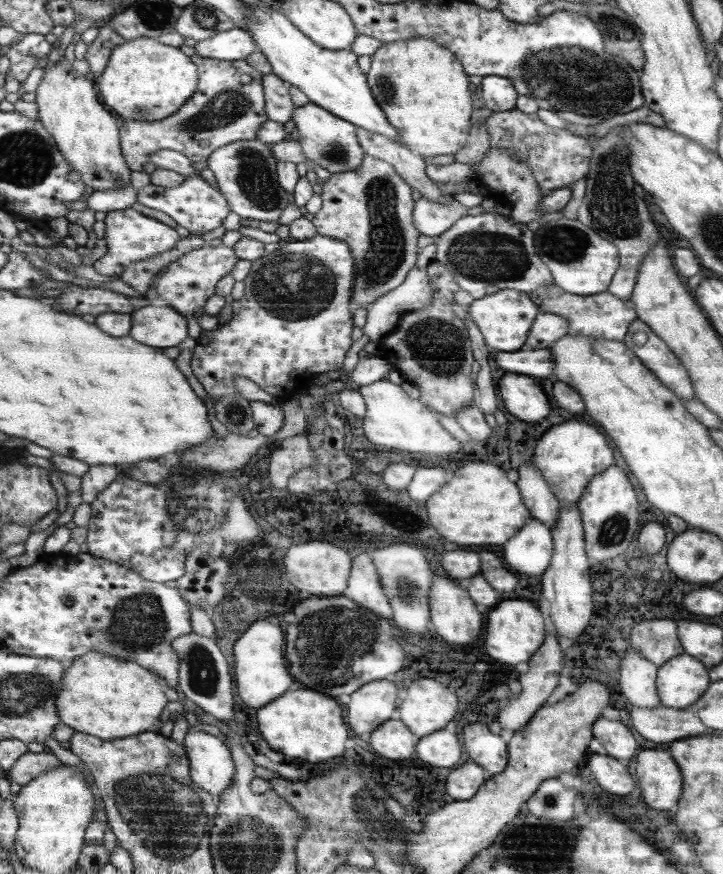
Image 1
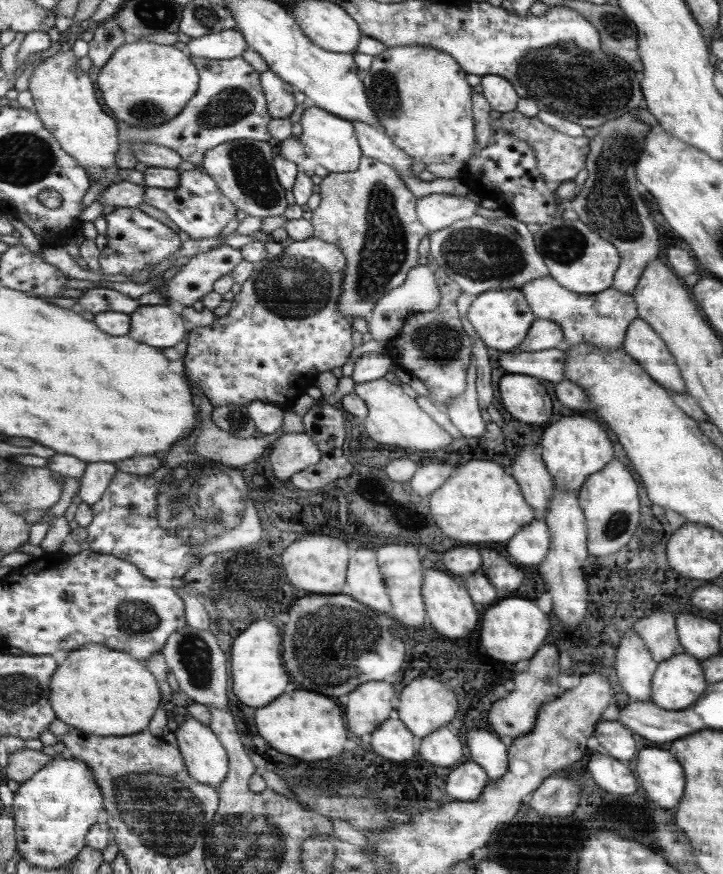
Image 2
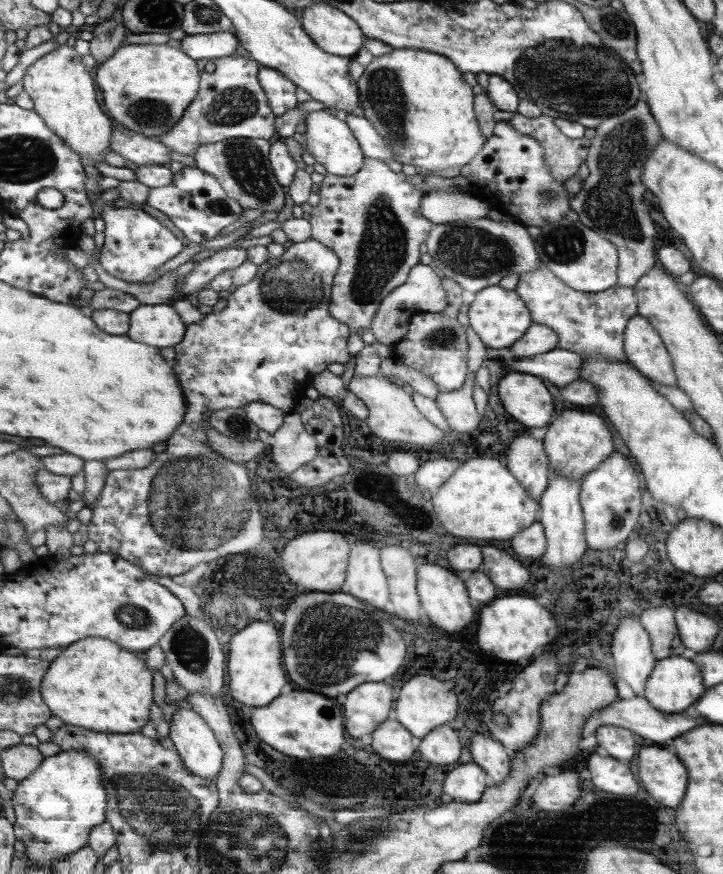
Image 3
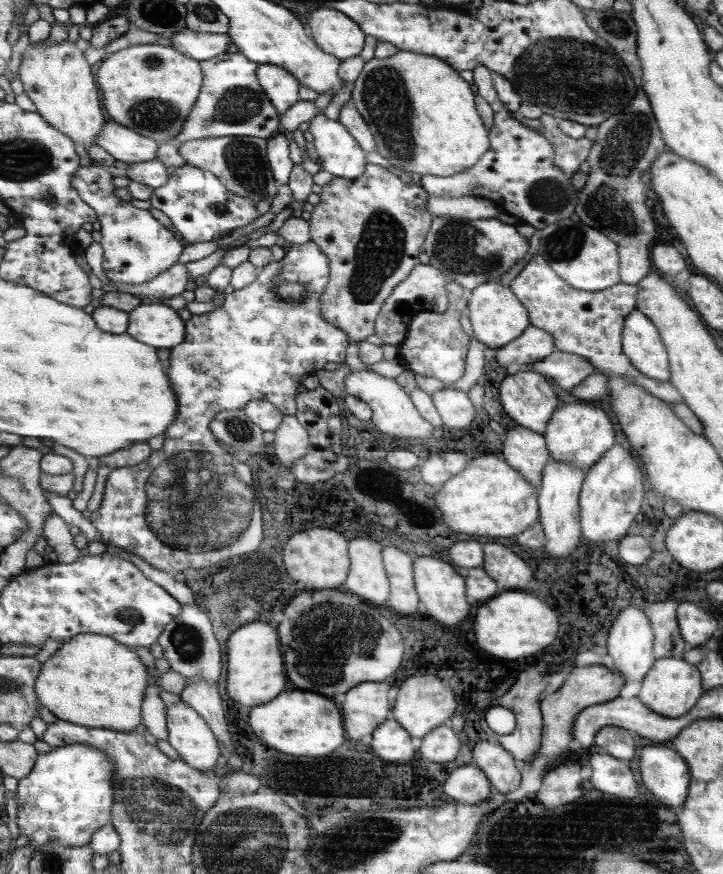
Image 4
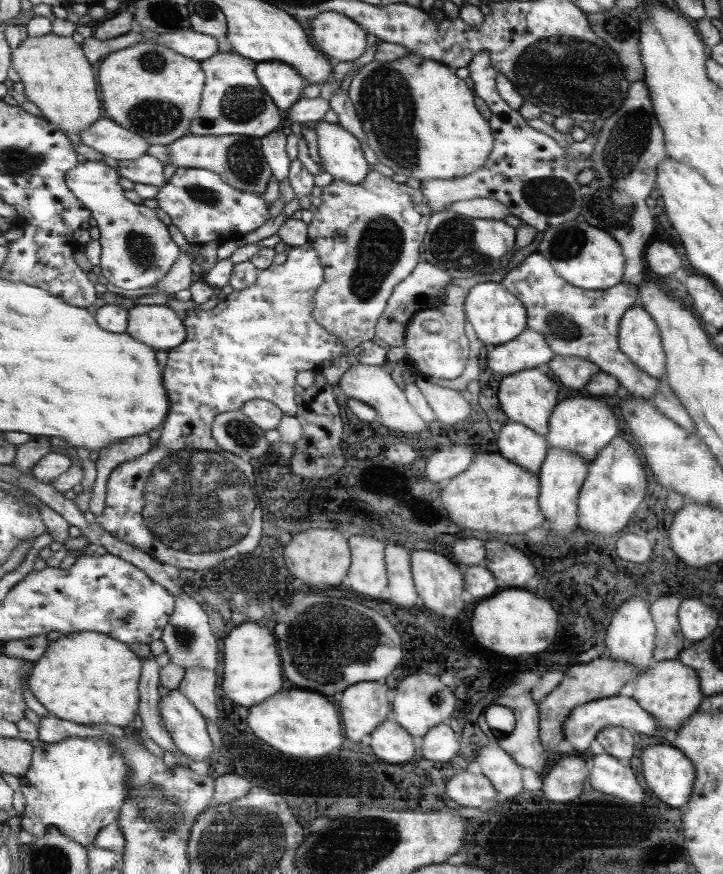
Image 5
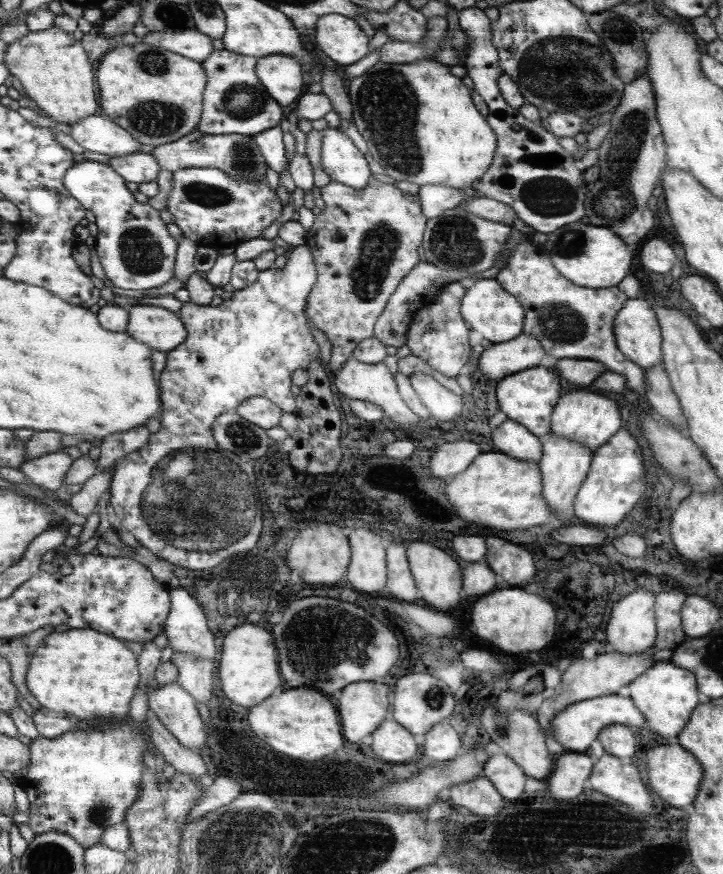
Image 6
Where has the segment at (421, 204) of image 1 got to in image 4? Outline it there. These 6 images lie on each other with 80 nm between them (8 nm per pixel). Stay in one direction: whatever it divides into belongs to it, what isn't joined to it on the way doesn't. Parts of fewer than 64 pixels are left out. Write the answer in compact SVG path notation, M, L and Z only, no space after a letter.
M430 196L427 199L426 207L433 218L448 216L468 221L495 219L495 216L501 211L490 200L472 196L460 196L459 198Z

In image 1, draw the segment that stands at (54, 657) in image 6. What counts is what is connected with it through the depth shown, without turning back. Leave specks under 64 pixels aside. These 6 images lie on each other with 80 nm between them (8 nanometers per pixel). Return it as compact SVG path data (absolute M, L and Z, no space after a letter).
M91 651L87 652L87 655L79 656L75 662L66 666L63 688L56 703L61 722L67 726L77 732L89 733L103 740L115 740L149 732L155 722L159 721L163 708L169 702L170 700L167 700L163 692L163 686L159 684L159 677L153 671L131 660L119 660L115 656Z

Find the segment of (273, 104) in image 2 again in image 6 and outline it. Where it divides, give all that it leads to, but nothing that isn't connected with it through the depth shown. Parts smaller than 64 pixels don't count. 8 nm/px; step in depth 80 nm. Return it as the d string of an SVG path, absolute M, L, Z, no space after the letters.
M277 54L259 59L256 72L272 97L282 106L289 106L306 93L308 77L301 62L292 56Z

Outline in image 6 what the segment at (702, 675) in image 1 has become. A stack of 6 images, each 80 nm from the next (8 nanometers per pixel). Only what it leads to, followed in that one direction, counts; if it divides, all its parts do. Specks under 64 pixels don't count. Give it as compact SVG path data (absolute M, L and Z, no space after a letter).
M653 662L652 666L643 671L637 679L628 684L630 699L638 707L638 711L645 717L645 726L661 738L671 738L675 741L683 727L690 720L695 707L702 698L698 694L698 683L694 673L678 665Z

